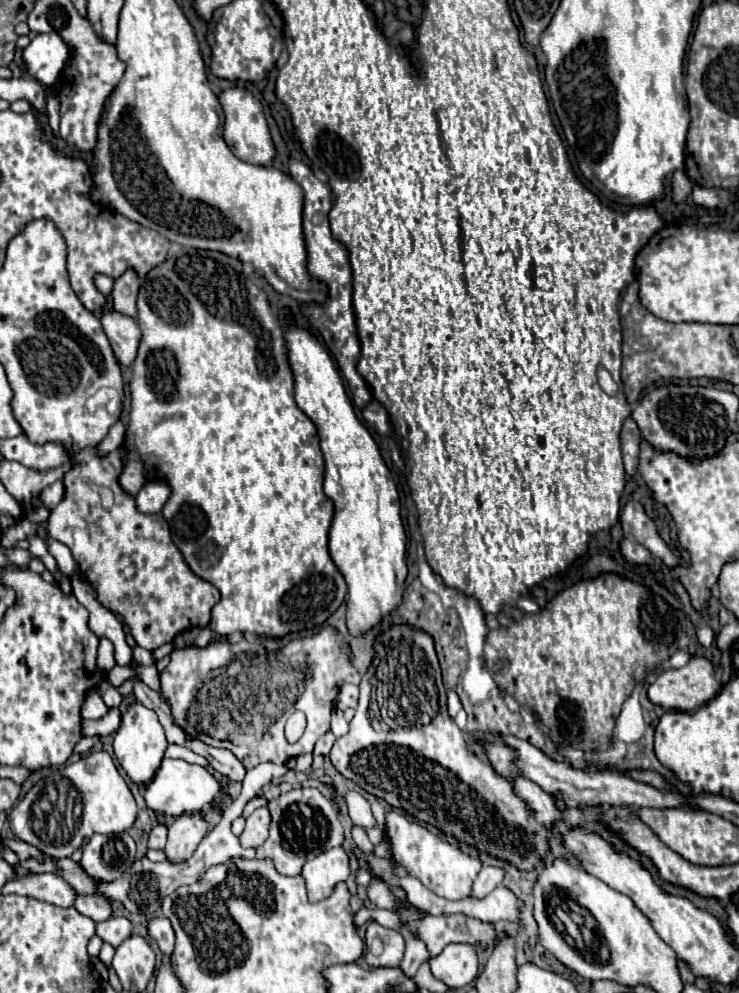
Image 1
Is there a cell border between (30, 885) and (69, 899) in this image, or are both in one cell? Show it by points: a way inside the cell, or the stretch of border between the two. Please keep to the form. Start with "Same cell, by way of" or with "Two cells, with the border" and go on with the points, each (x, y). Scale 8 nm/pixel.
Same cell, by way of (50, 881)

